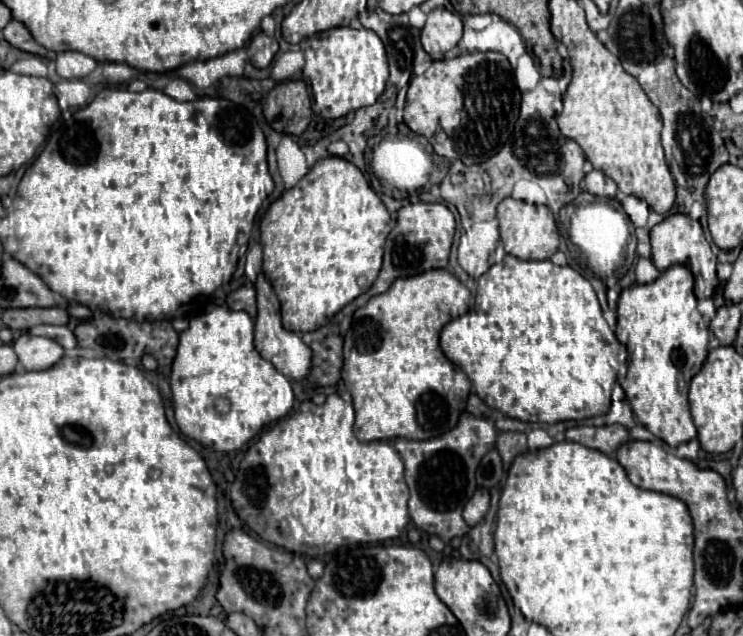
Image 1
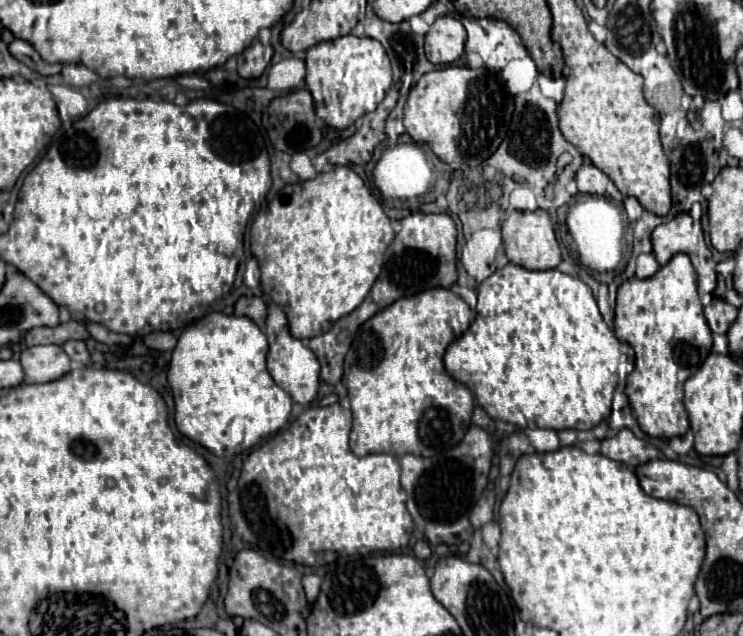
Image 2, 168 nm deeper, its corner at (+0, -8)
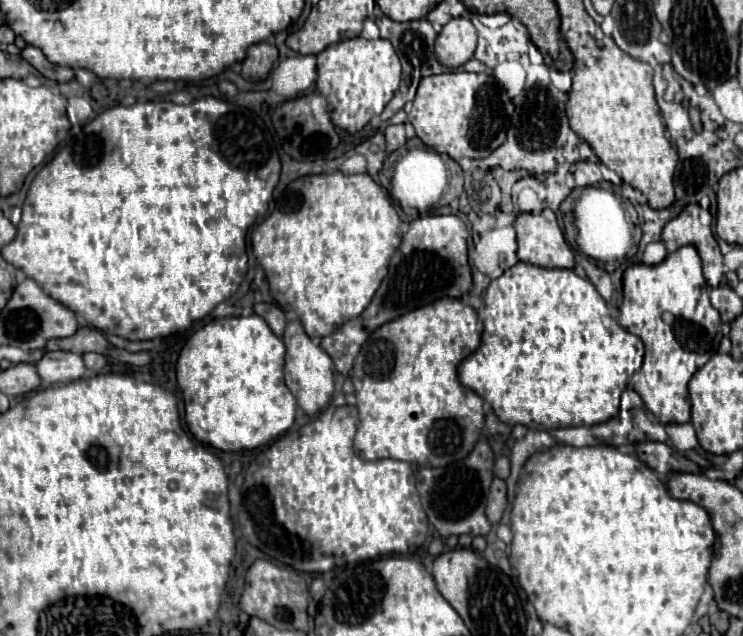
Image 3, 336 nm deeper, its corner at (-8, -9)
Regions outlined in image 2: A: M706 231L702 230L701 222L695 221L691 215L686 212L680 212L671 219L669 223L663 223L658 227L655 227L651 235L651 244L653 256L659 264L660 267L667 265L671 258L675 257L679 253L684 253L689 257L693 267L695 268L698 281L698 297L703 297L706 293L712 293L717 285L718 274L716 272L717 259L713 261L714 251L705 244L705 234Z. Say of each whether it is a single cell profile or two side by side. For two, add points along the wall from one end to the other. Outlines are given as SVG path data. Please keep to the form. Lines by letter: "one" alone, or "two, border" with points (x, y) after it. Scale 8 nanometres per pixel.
A: one

